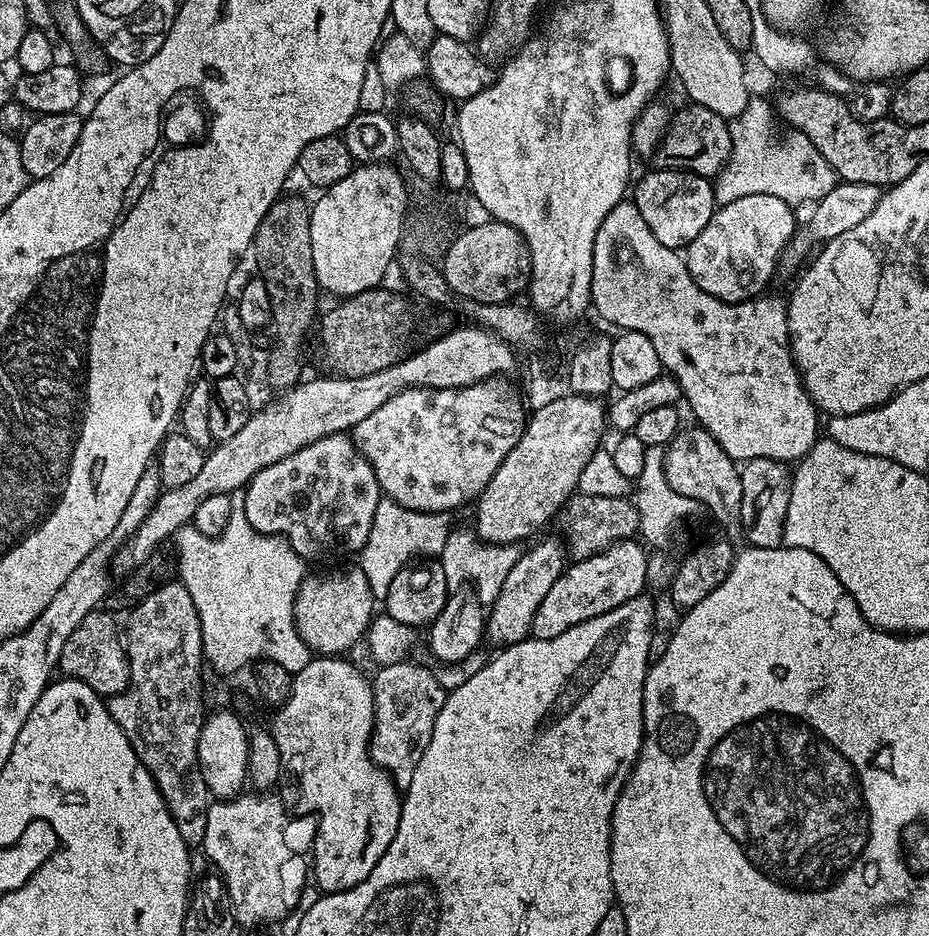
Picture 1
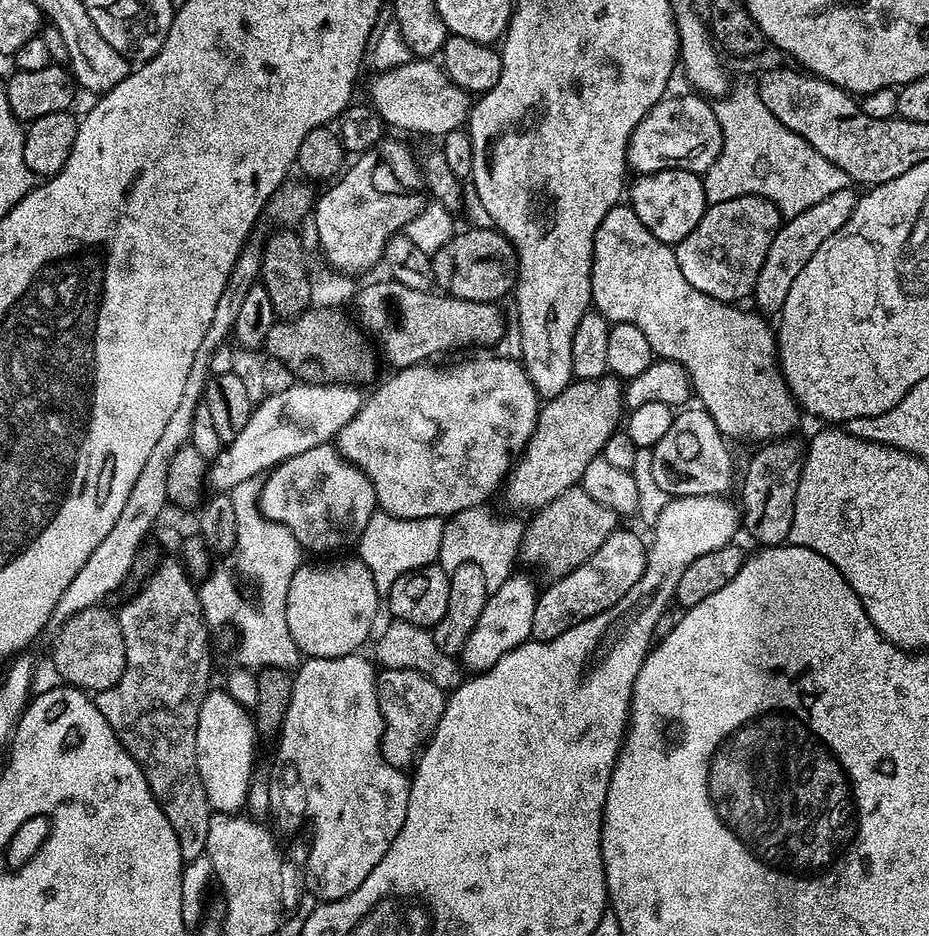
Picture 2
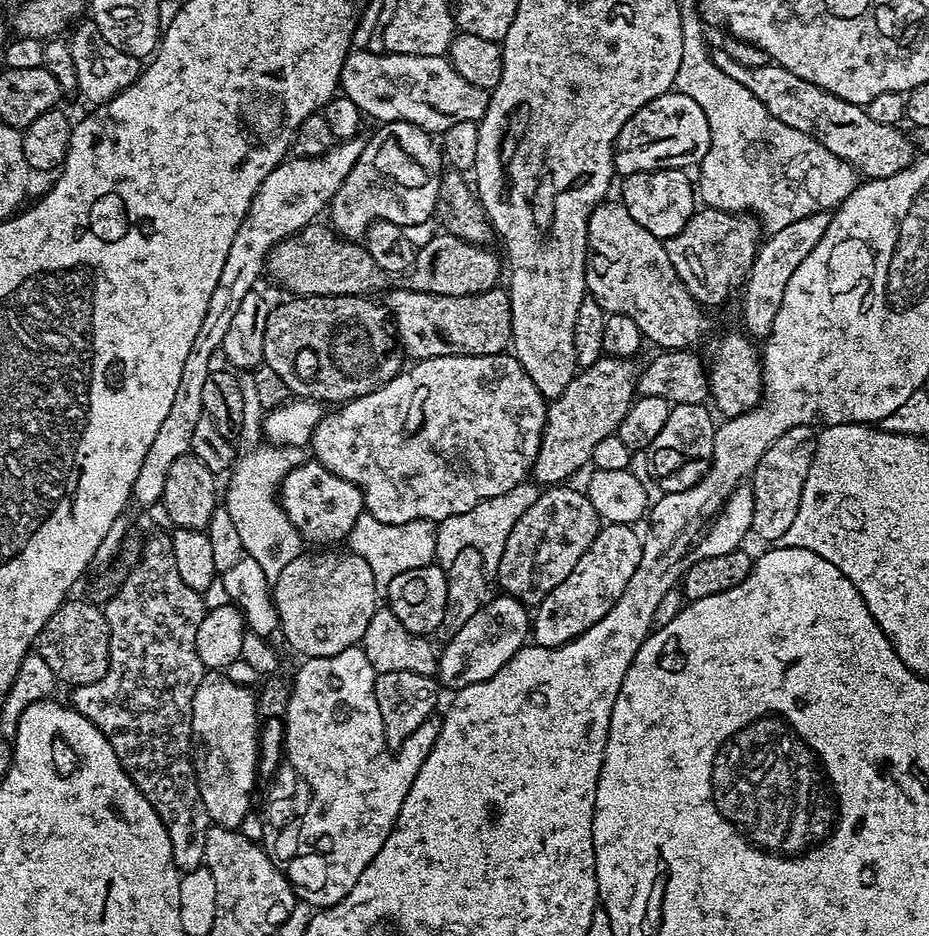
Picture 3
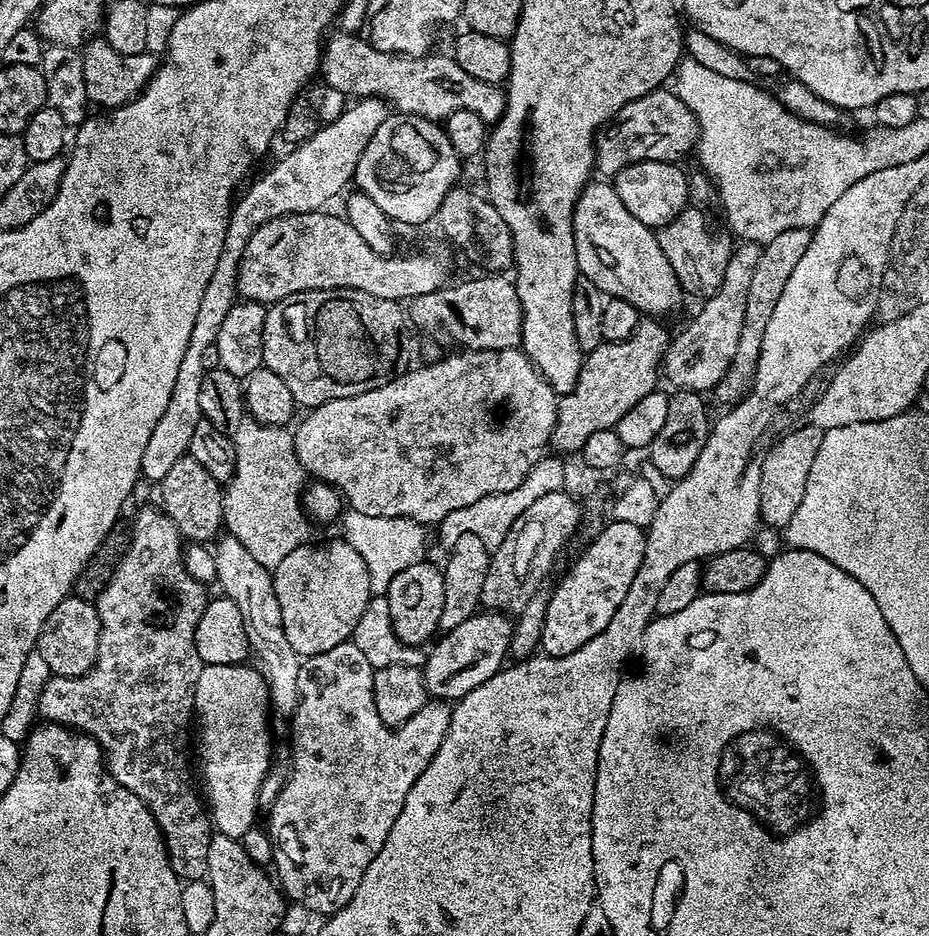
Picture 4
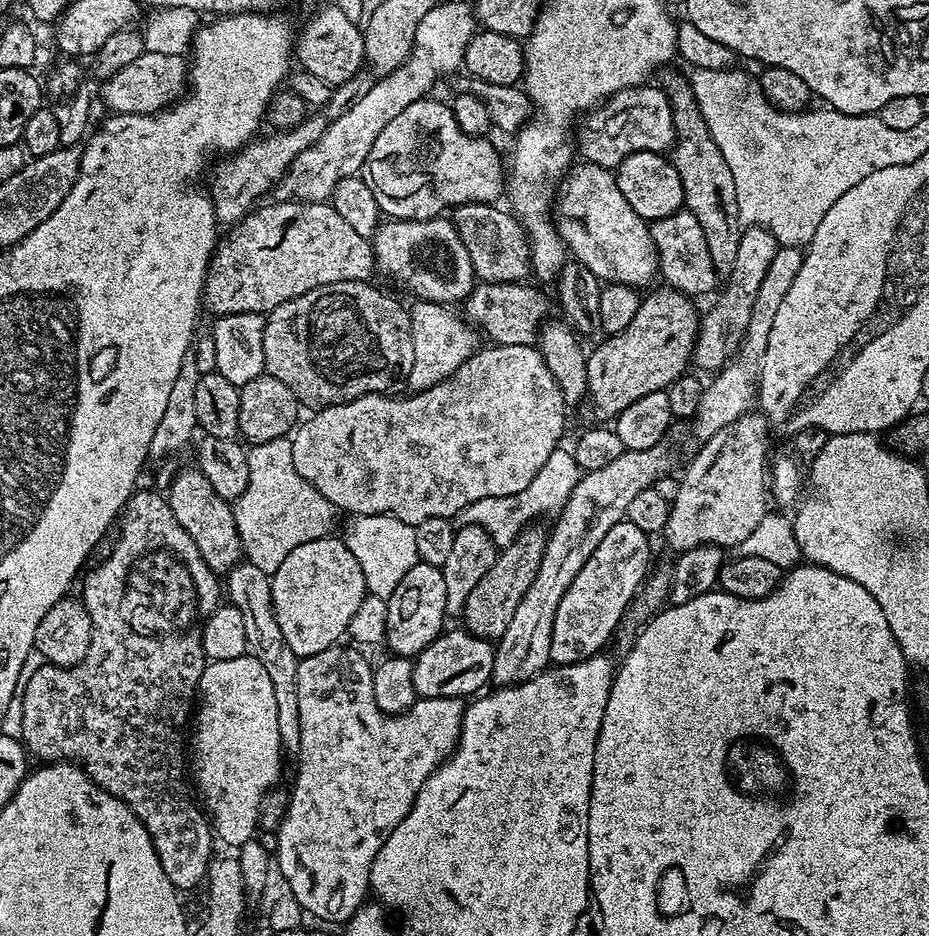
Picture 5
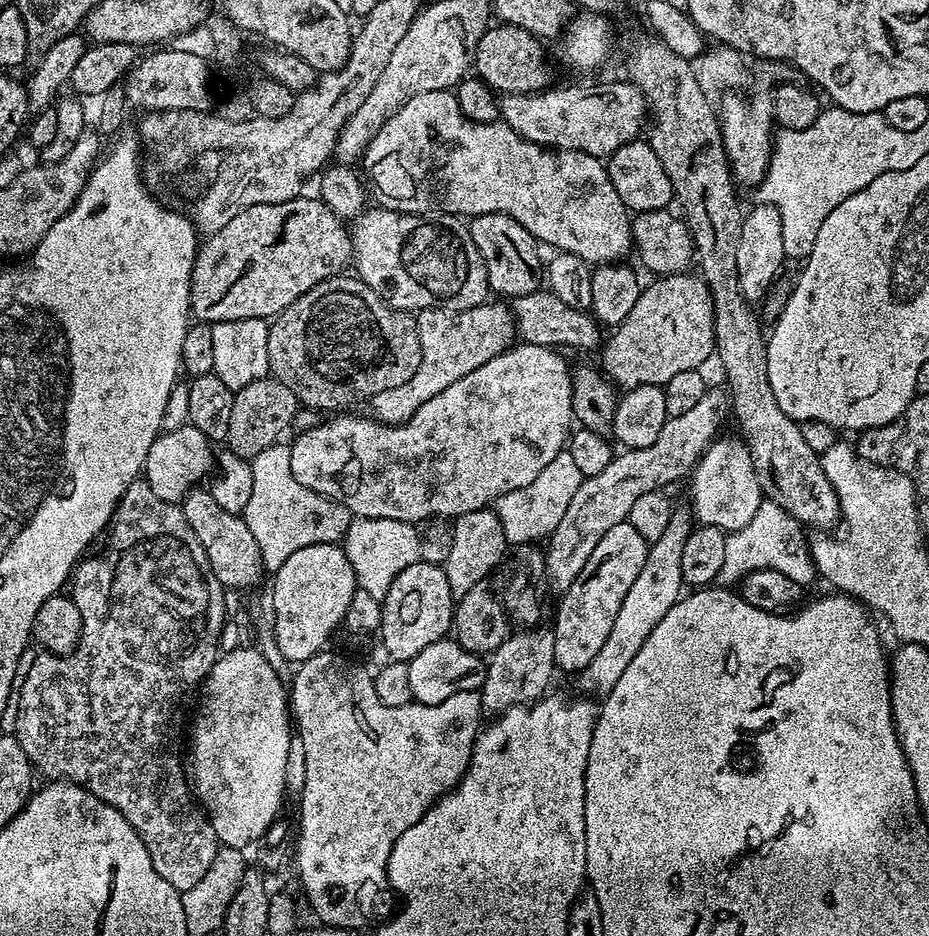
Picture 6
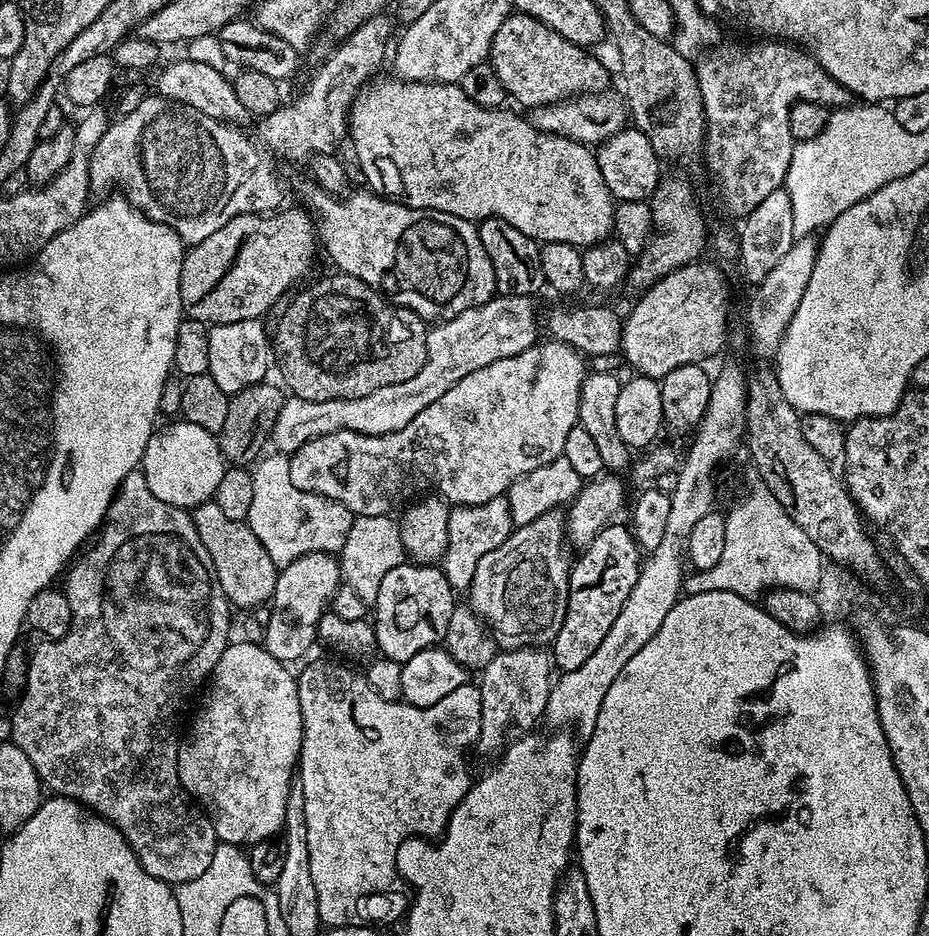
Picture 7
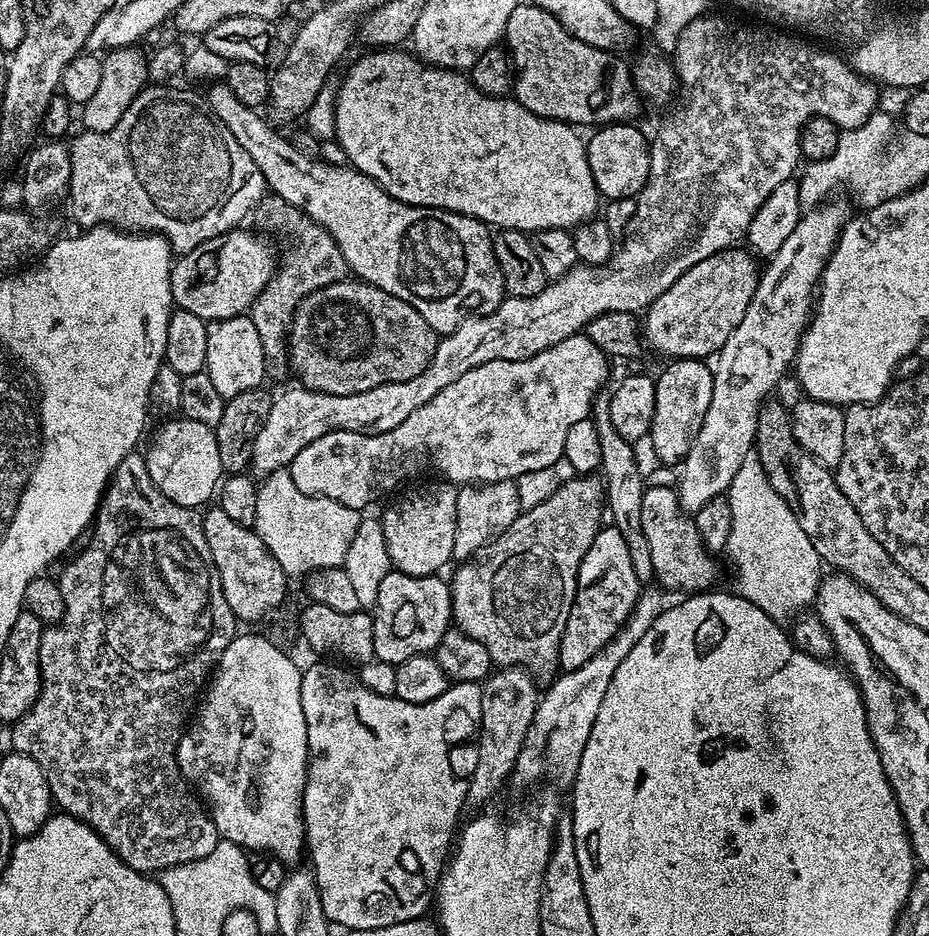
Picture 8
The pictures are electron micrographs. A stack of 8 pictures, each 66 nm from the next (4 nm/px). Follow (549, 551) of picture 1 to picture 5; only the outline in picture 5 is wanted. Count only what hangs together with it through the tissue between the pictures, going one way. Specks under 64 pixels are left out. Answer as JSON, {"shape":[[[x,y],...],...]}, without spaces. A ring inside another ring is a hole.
{"shape":[[[463,627],[441,632],[437,640],[414,657],[412,669],[417,697],[426,700],[451,696],[468,698],[479,693],[485,687],[483,684],[487,685],[492,679],[495,653],[493,641],[478,638]]]}

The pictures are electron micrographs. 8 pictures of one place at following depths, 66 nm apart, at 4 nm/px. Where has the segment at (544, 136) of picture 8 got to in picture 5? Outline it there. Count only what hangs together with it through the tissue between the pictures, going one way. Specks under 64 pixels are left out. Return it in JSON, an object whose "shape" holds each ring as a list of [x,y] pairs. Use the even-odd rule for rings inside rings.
{"shape":[[[425,98],[414,102],[410,106],[406,106],[406,110],[402,114],[398,114],[398,118],[394,118],[394,122],[390,122],[390,126],[386,126],[386,130],[382,130],[382,134],[378,134],[378,138],[374,142],[374,146],[368,155],[368,163],[366,165],[366,181],[377,197],[377,204],[381,213],[385,217],[394,220],[434,220],[447,210],[455,210],[459,204],[490,204],[501,199],[502,189],[506,184],[506,164],[500,161],[500,156],[496,153],[496,148],[491,144],[491,139],[481,138],[478,136],[467,136],[463,132],[454,118],[451,107],[447,103],[443,104],[440,100],[432,100],[433,98]],[[580,162],[564,177],[560,185],[558,199],[554,205],[554,219],[560,237],[564,239],[564,247],[574,255],[575,263],[582,265],[590,274],[594,274],[604,284],[625,284],[627,288],[644,290],[644,287],[657,279],[657,251],[651,240],[649,221],[642,219],[634,210],[630,210],[630,202],[618,190],[618,182],[613,169],[603,168],[597,164]]]}

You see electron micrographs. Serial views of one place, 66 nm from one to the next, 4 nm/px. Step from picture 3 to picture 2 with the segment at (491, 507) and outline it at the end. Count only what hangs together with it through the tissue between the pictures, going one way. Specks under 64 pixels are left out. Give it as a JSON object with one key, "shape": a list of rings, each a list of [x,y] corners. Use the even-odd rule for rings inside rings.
{"shape":[[[480,505],[459,511],[445,521],[437,563],[449,574],[464,563],[480,566],[482,574],[485,575],[488,593],[492,595],[506,582],[506,578],[512,575],[514,568],[511,564],[513,560],[515,562],[518,550],[515,541],[508,537],[507,524],[492,516],[489,510],[489,507]]]}

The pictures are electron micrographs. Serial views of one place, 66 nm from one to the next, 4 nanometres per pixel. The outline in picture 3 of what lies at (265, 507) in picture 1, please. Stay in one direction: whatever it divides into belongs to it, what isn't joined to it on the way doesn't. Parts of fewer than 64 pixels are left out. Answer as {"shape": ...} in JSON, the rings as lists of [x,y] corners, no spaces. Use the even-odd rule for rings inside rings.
{"shape":[[[315,462],[299,464],[280,484],[280,505],[300,531],[301,541],[308,540],[312,546],[336,546],[347,541],[350,530],[354,530],[354,522],[365,515],[364,496],[350,482],[338,478],[326,466]]]}

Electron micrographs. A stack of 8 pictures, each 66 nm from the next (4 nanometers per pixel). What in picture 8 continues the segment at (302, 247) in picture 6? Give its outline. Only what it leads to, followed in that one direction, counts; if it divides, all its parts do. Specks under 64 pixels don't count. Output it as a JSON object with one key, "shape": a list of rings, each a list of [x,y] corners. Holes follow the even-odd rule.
{"shape":[[[233,230],[194,246],[173,263],[170,274],[172,302],[176,308],[198,314],[206,322],[245,315],[272,281],[278,267],[278,252],[252,232]]]}

